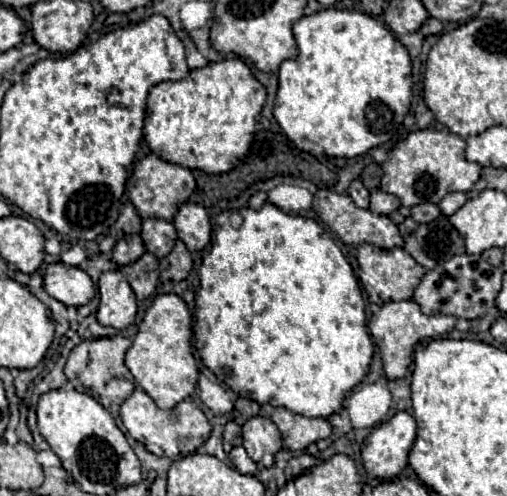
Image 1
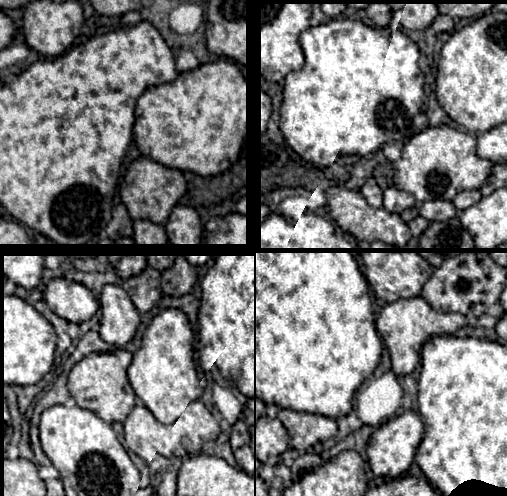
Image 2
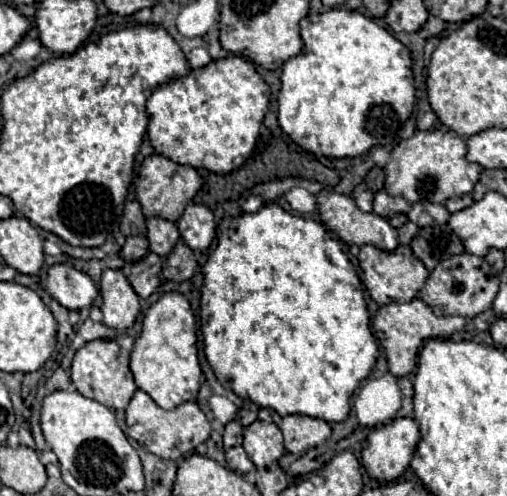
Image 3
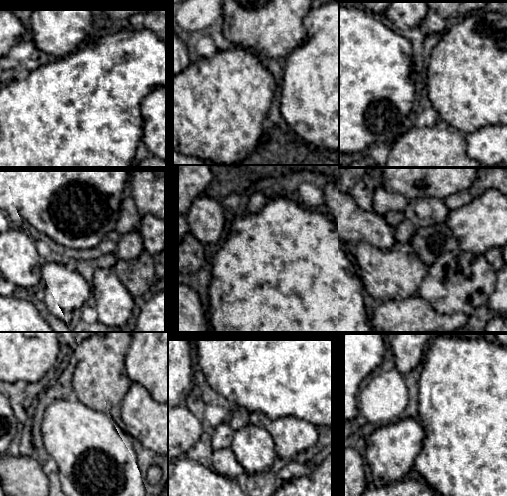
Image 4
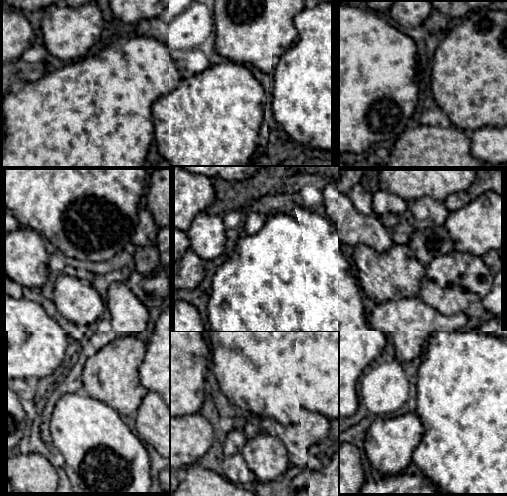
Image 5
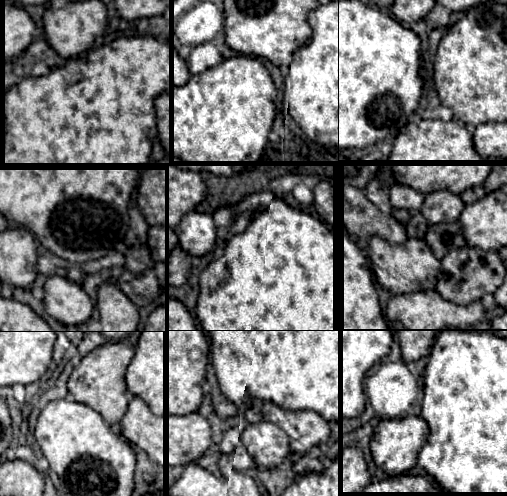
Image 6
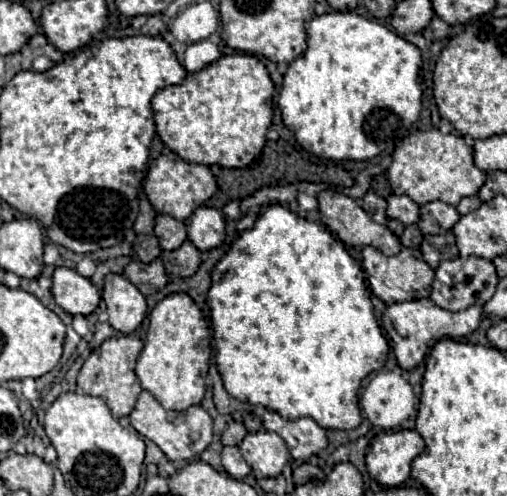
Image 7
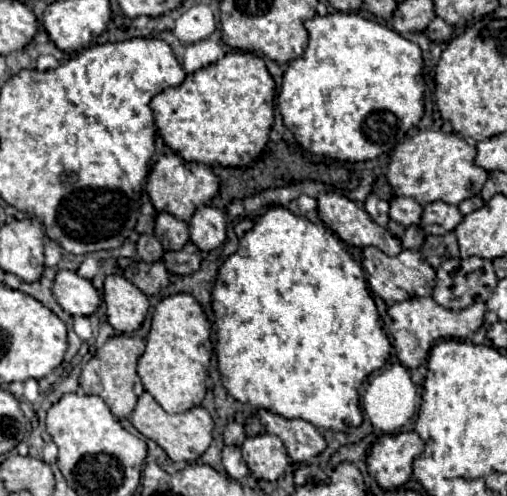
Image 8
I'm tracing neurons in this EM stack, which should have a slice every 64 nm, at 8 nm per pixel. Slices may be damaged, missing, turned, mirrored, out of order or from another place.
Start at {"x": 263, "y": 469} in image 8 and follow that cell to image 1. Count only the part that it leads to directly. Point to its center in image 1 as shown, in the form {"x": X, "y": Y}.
{"x": 261, "y": 435}

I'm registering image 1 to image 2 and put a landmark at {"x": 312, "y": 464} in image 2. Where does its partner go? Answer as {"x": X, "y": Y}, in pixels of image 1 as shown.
{"x": 307, "y": 467}

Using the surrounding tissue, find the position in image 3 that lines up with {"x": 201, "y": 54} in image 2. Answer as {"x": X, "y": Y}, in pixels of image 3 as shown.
{"x": 212, "y": 51}

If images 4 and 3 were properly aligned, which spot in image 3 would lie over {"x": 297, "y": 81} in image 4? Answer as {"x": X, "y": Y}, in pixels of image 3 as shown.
{"x": 295, "y": 89}

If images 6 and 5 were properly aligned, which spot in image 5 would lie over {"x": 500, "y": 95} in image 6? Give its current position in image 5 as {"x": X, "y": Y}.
{"x": 499, "y": 101}

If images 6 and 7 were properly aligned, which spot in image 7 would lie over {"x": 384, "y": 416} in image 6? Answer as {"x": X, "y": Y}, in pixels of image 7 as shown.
{"x": 378, "y": 427}

